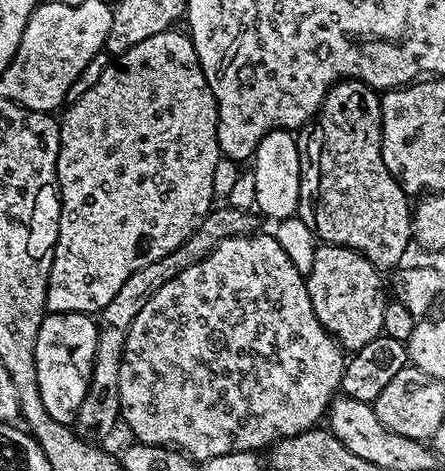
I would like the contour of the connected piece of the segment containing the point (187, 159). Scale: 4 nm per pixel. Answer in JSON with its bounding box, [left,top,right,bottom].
[45,31,223,314]

